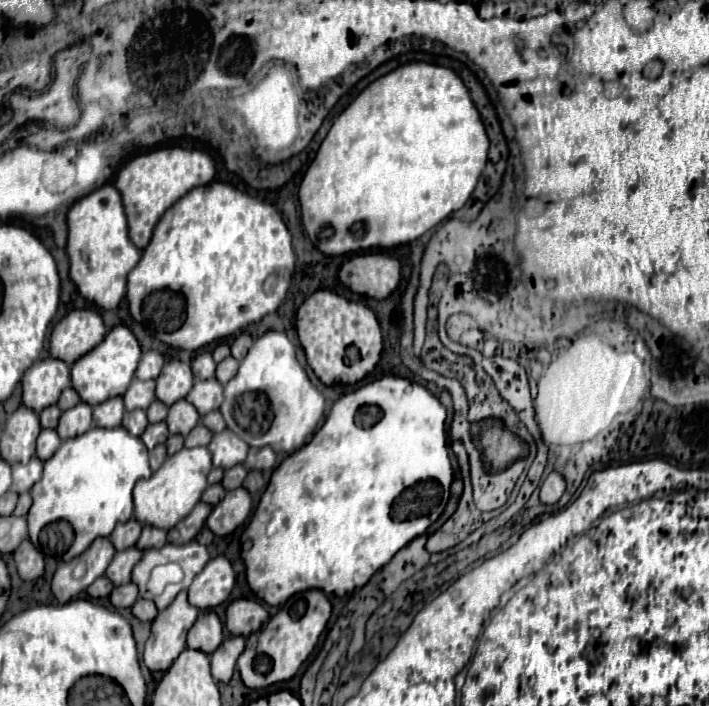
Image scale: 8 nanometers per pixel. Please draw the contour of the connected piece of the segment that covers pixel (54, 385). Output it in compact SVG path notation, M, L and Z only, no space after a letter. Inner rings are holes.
M56 358L38 360L28 368L22 378L22 400L24 406L34 412L42 412L44 408L58 402L64 388L70 386L70 366Z

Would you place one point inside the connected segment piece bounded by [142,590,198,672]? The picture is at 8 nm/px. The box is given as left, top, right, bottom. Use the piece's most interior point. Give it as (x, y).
(168, 637)

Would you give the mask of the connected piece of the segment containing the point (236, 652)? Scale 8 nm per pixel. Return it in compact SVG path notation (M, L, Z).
M232 636L220 644L220 648L210 656L212 664L212 676L218 682L230 682L238 656L244 652L244 638L242 636Z

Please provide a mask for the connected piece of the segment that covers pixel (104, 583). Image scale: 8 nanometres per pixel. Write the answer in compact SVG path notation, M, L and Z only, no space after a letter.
M100 576L98 580L94 580L90 586L88 586L88 594L92 596L92 598L106 598L106 596L110 596L110 592L112 592L112 582L106 578L106 576Z

